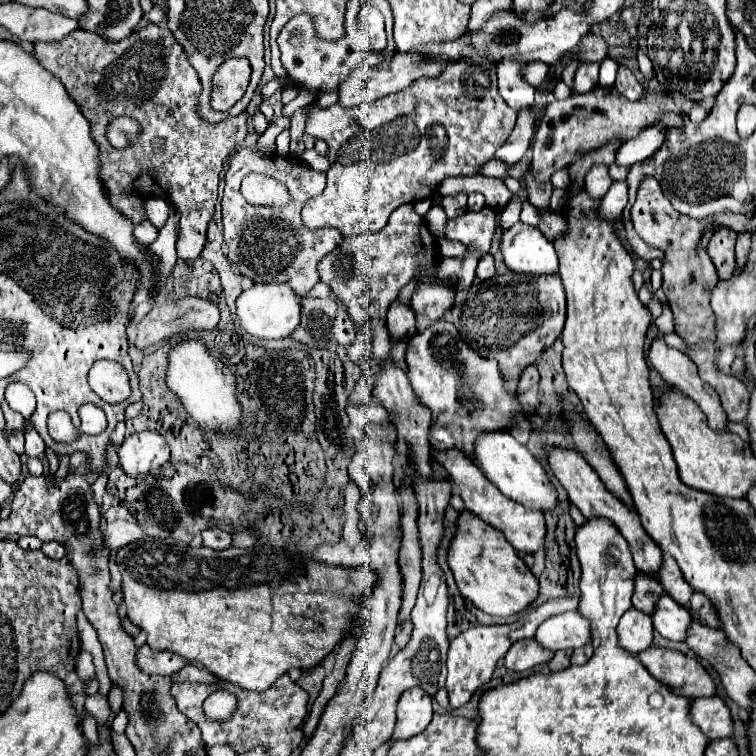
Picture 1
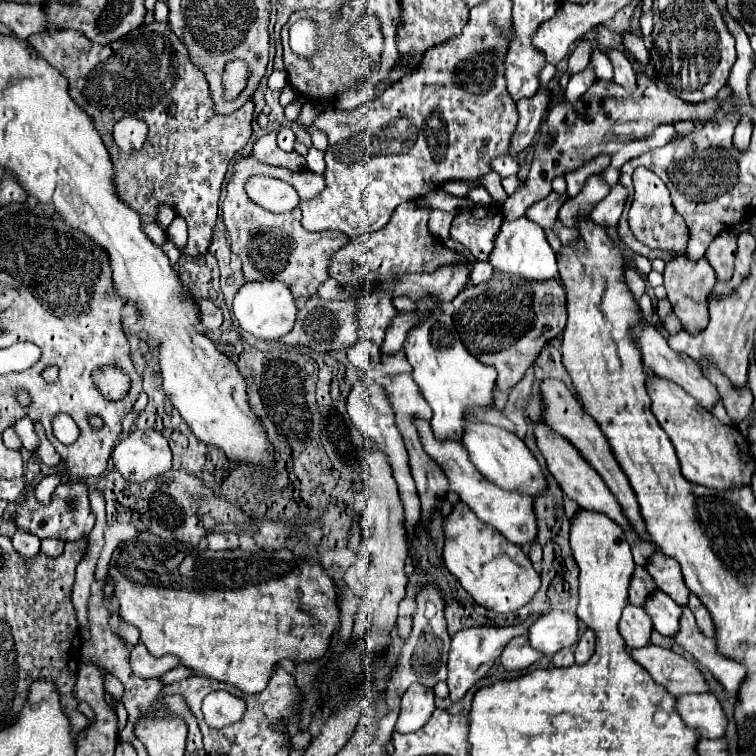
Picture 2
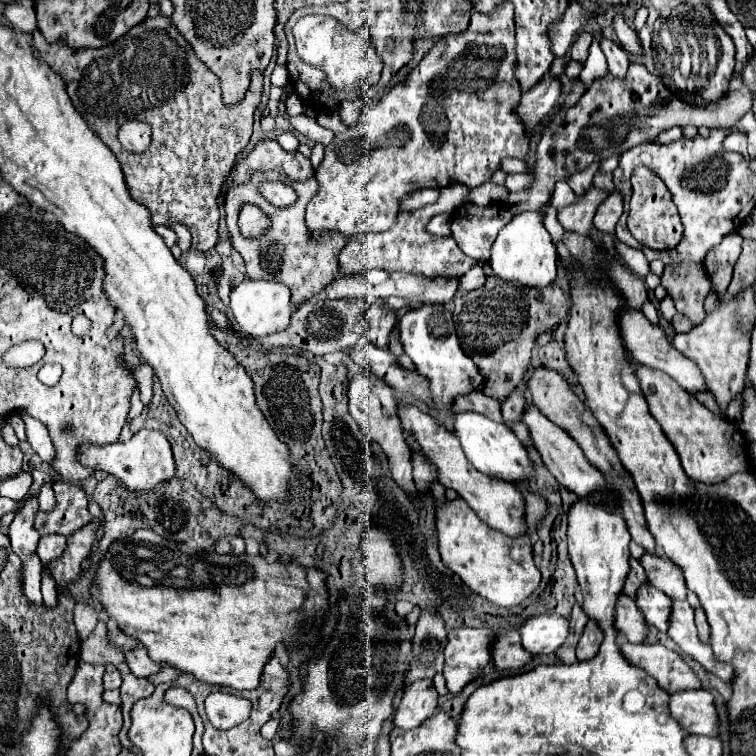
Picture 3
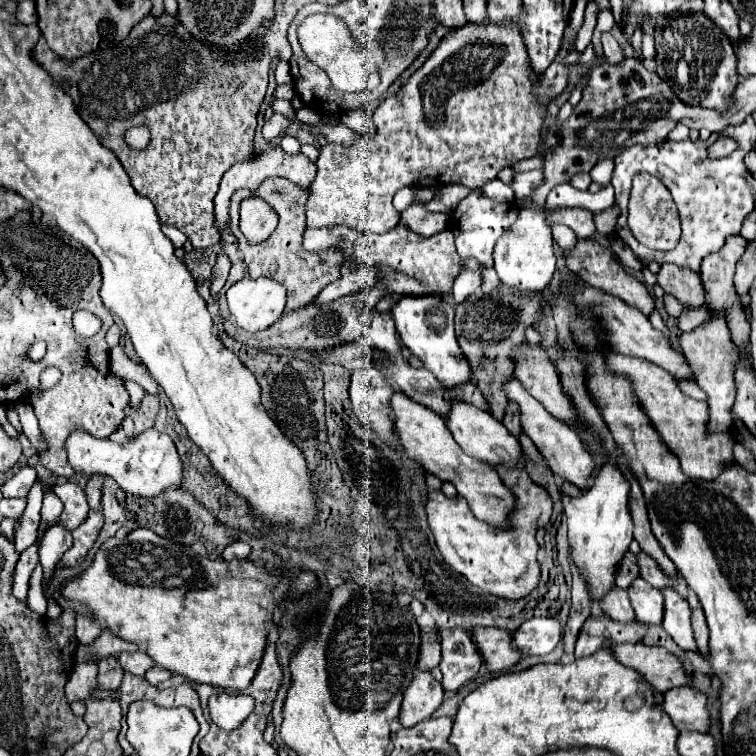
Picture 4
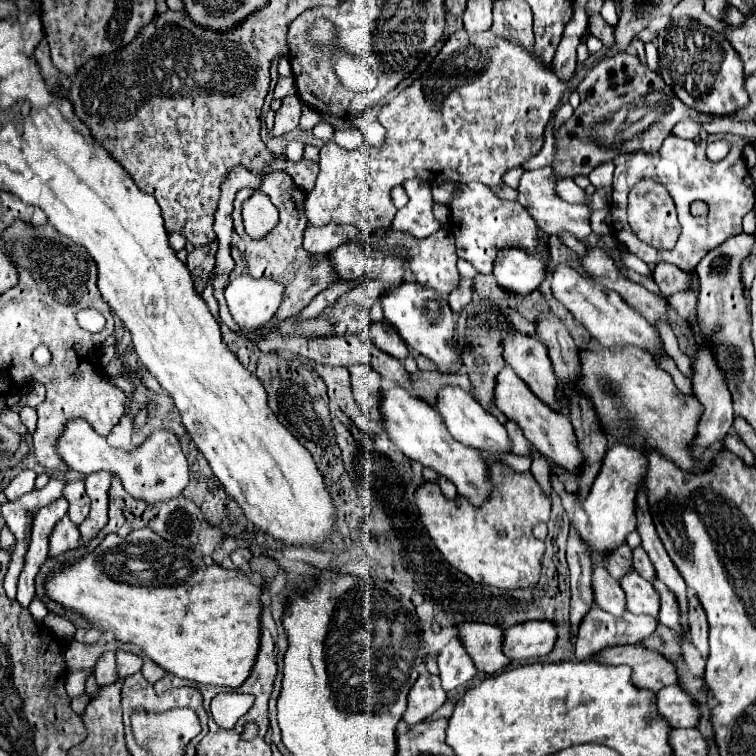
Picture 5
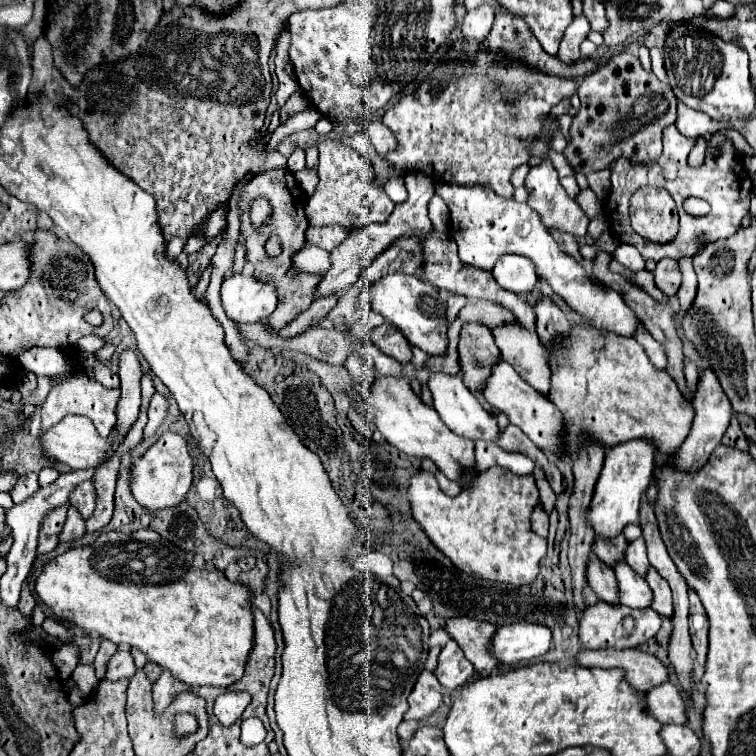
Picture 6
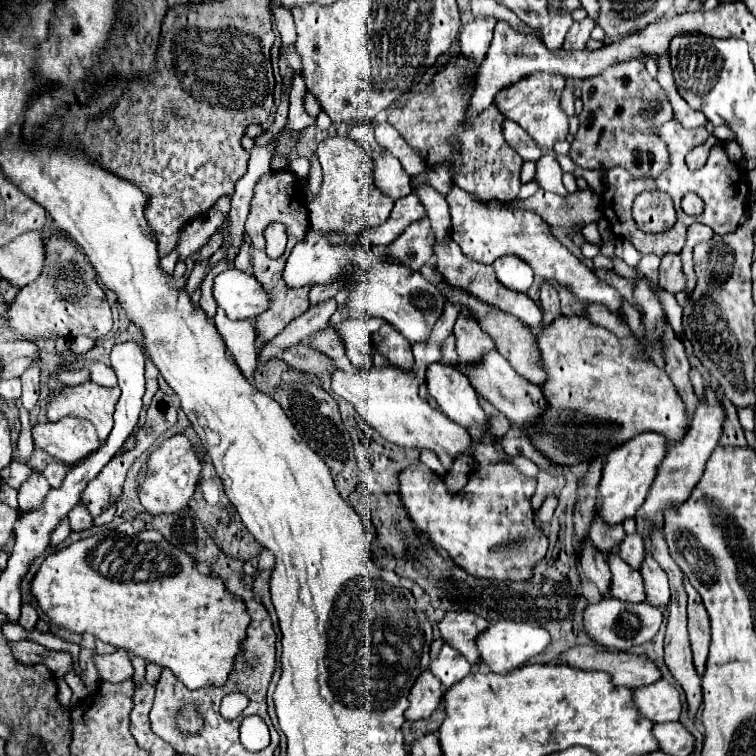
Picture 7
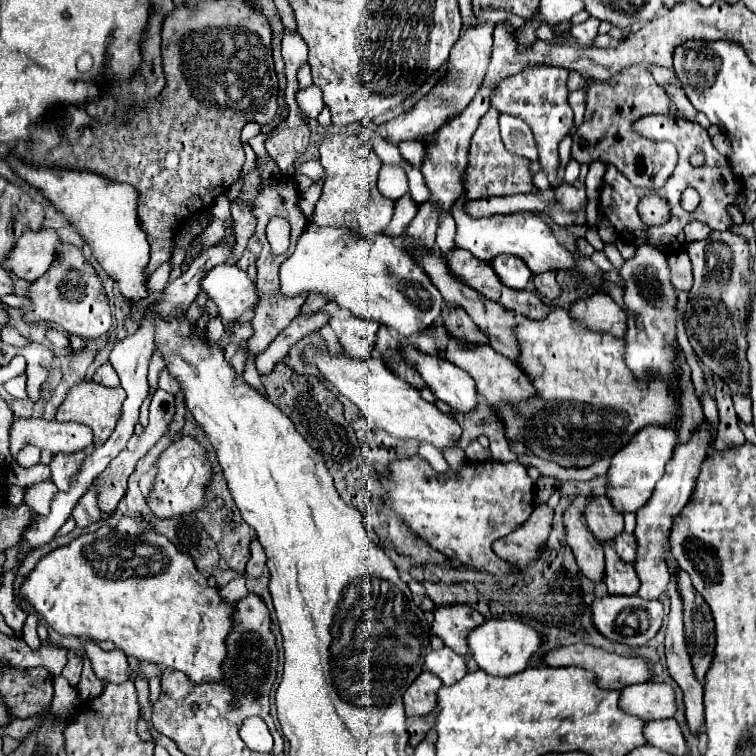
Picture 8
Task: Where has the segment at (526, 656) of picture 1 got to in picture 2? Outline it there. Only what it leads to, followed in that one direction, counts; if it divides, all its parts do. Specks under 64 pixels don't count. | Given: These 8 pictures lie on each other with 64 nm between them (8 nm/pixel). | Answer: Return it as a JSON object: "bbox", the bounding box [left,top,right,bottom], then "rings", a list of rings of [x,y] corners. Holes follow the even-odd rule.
{"bbox":[500,636,540,670],"rings":[[[516,636],[504,646],[500,662],[506,670],[524,670],[530,664],[534,664],[538,658],[540,658],[540,652],[530,648],[526,636]]]}

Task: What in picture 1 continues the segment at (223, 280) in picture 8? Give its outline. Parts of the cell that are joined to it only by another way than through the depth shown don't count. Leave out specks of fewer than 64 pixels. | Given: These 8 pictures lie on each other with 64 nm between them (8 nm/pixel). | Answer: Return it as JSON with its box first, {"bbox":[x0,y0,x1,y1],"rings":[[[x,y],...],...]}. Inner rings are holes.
{"bbox":[236,284,300,340],"rings":[[[254,284],[236,300],[236,314],[240,326],[260,340],[286,338],[300,324],[300,300],[288,284]]]}

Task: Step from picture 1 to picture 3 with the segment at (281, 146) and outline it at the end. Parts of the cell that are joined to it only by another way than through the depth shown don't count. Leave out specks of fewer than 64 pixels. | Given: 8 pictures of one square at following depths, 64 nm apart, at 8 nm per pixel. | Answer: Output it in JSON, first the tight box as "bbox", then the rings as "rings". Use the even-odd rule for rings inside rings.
{"bbox":[278,132,298,152],"rings":[[[284,132],[282,136],[278,136],[278,142],[288,152],[296,152],[296,148],[298,148],[298,138],[292,132]]]}

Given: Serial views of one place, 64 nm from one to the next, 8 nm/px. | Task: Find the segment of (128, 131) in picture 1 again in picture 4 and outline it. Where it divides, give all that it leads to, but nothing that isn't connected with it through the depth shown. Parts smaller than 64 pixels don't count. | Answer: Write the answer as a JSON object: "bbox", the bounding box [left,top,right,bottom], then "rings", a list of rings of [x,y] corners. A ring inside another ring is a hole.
{"bbox":[126,128,150,148],"rings":[[[130,128],[126,132],[126,142],[134,148],[146,148],[148,140],[150,140],[150,136],[148,136],[146,128]]]}

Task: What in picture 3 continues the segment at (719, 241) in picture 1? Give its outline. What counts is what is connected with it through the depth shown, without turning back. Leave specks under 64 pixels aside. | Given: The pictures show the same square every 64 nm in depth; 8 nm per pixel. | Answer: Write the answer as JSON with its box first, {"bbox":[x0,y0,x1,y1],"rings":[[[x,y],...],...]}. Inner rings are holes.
{"bbox":[704,232,742,296],"rings":[[[732,232],[722,240],[722,244],[712,248],[712,252],[708,252],[708,256],[704,258],[706,274],[712,282],[712,288],[720,296],[726,294],[726,288],[732,280],[732,270],[740,252],[742,252],[742,236],[738,232]]]}

